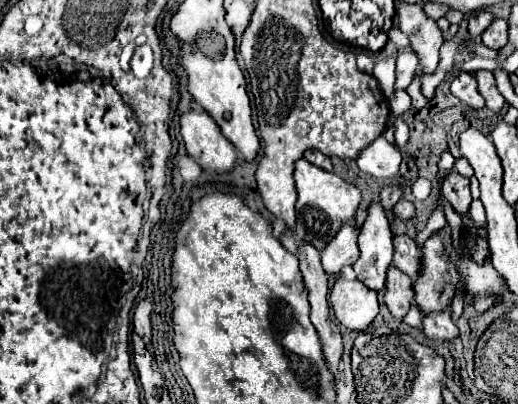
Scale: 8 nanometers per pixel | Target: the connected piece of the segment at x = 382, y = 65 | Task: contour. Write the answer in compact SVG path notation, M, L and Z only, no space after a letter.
M387 56L383 60L379 60L373 68L373 76L377 78L379 82L379 88L383 90L383 94L387 98L393 96L393 84L395 84L395 62L397 62L397 56Z

